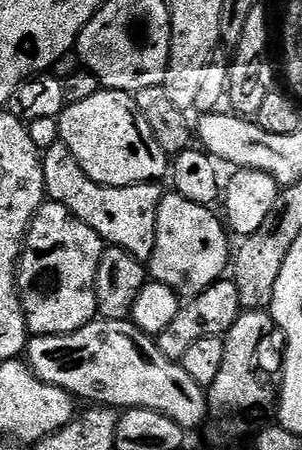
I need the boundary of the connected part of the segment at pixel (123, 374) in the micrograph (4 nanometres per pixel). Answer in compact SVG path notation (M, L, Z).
M98 317L70 335L34 335L27 344L27 362L44 383L67 391L78 400L89 399L85 401L93 405L104 405L114 409L155 409L171 417L171 421L175 421L175 425L182 427L186 433L193 433L193 430L200 423L202 426L207 419L206 388L199 386L187 373L187 369L181 367L178 360L165 356L157 348L154 336L143 334L129 319Z

